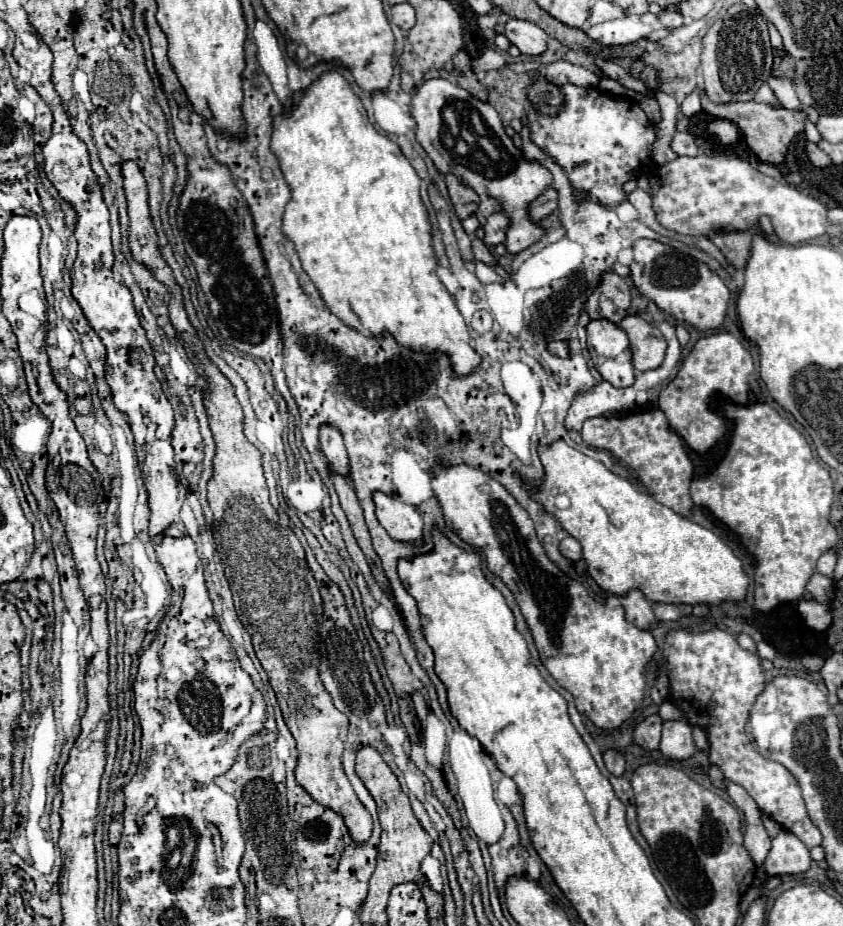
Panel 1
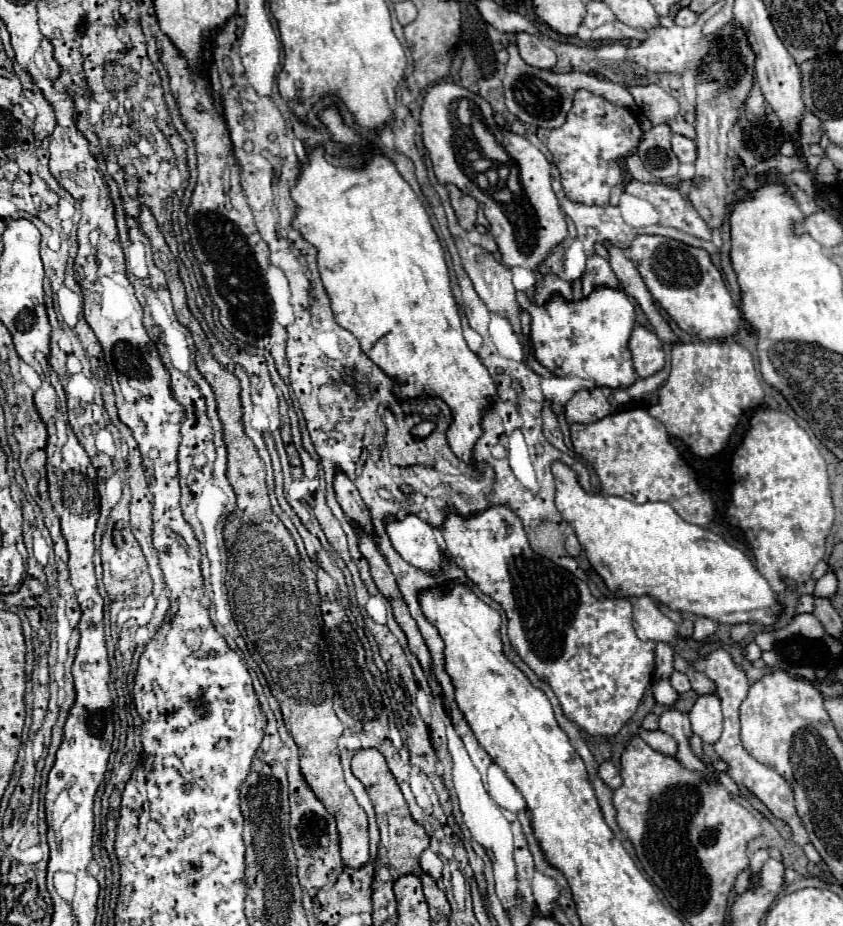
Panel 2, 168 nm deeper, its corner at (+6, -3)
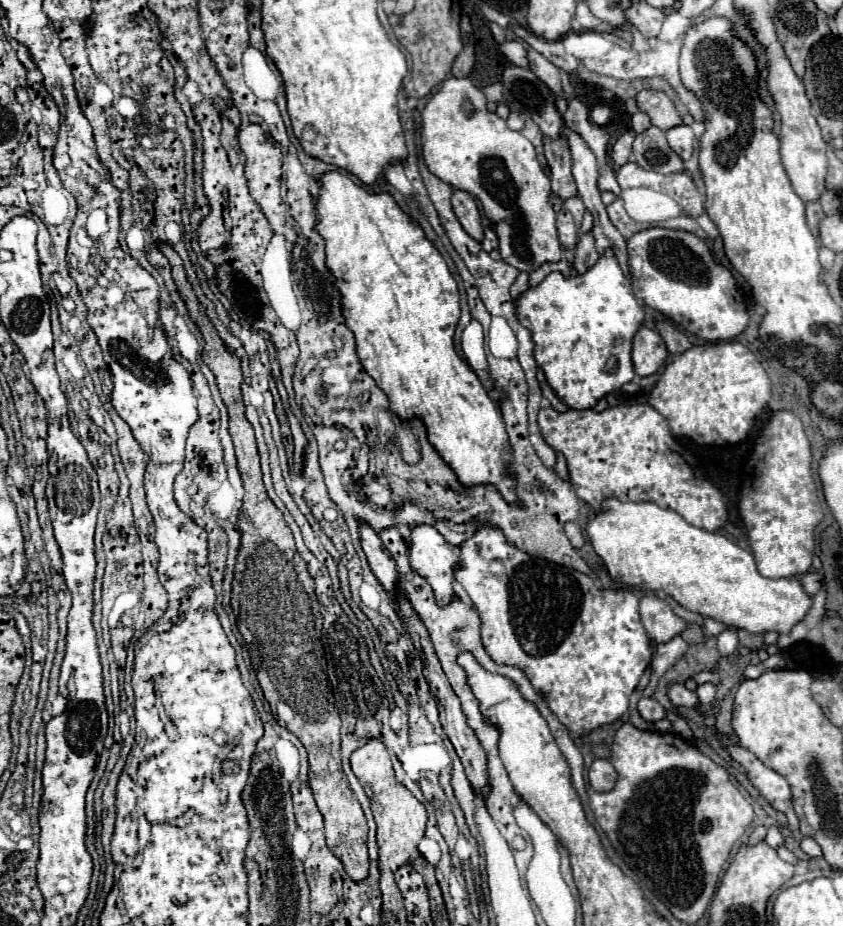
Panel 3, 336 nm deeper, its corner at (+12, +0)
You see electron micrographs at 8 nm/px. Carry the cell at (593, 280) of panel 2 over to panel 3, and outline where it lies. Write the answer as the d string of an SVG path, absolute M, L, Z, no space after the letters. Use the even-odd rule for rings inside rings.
M587 231L579 237L577 241L577 247L575 247L575 269L577 273L585 273L589 269L589 265L595 265L599 259L599 253L595 249L595 239L593 239L593 233Z

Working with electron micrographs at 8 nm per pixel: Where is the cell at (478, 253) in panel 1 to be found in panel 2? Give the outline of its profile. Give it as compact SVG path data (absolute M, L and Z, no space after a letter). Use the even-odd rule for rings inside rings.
M601 288L581 302L565 302L553 296L547 304L533 304L525 292L517 292L517 302L533 318L531 342L535 358L551 370L555 376L579 376L593 378L603 388L627 388L637 376L627 348L631 330L635 326L633 304L623 290Z

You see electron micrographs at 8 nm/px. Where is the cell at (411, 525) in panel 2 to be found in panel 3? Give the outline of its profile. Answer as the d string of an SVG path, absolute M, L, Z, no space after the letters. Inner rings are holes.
M417 525L411 529L409 561L411 567L433 587L437 605L447 607L455 599L453 571L459 563L459 551L431 525Z

